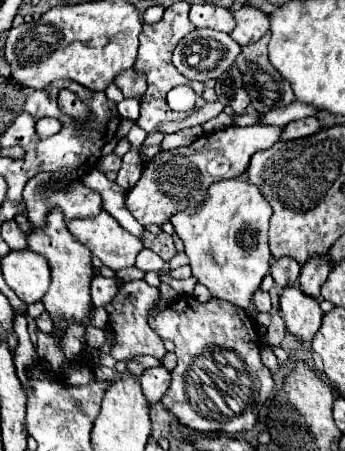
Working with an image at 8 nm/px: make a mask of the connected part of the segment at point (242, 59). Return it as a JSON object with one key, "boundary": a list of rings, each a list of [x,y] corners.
{"boundary":[[[269,33],[255,41],[253,45],[243,47],[237,57],[237,67],[241,69],[245,89],[251,97],[251,105],[259,111],[273,111],[277,107],[287,107],[295,97],[291,85],[277,73],[267,57]]]}

